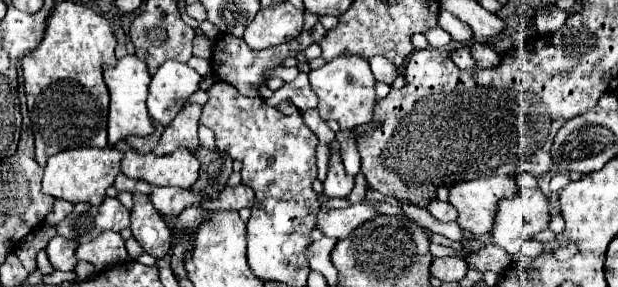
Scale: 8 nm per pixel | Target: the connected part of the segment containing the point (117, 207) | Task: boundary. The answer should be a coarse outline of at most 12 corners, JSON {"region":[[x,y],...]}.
{"region":[[117,198],[101,206],[75,204],[57,234],[89,242],[105,230],[129,226],[129,210]]}

